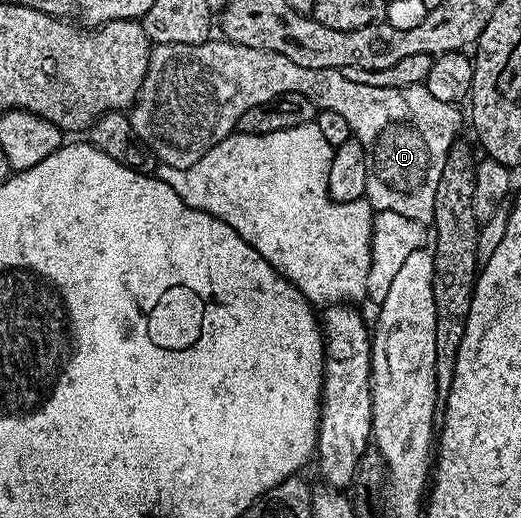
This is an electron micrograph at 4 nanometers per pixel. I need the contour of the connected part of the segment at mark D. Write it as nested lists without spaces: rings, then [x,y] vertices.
[[[207,41],[200,45],[180,45],[179,43],[176,45],[168,45],[167,43],[156,43],[150,48],[150,60],[148,61],[148,69],[144,73],[142,87],[138,90],[138,96],[134,98],[128,114],[136,137],[154,154],[154,158],[159,164],[167,167],[196,165],[196,161],[200,161],[200,157],[204,157],[204,153],[208,153],[208,149],[220,145],[220,141],[224,141],[229,135],[235,134],[240,117],[244,117],[244,112],[247,109],[252,109],[252,105],[260,105],[260,101],[269,101],[272,97],[280,97],[280,93],[304,93],[304,97],[312,100],[321,110],[341,113],[344,121],[348,121],[351,136],[357,139],[366,154],[368,181],[366,182],[364,198],[374,208],[375,212],[387,211],[388,213],[400,213],[400,217],[408,217],[412,221],[423,225],[429,224],[433,220],[434,206],[436,205],[436,185],[440,185],[440,173],[444,173],[444,161],[459,138],[458,130],[461,129],[462,123],[464,127],[463,112],[461,115],[458,112],[459,108],[455,104],[445,103],[444,101],[439,101],[437,97],[432,97],[432,93],[428,93],[425,85],[401,87],[400,89],[377,87],[376,85],[360,85],[360,81],[348,81],[348,77],[344,77],[342,70],[337,67],[333,67],[332,69],[304,69],[304,65],[296,65],[296,61],[288,61],[288,57],[280,57],[280,53],[276,53],[275,51],[252,49],[251,47],[245,47],[245,45],[236,45],[235,43],[227,43],[225,41],[214,42]]]

